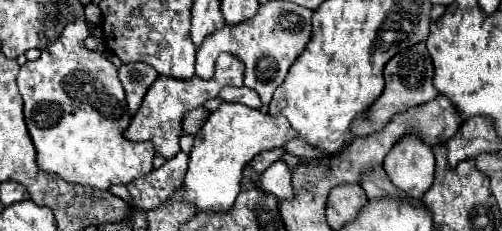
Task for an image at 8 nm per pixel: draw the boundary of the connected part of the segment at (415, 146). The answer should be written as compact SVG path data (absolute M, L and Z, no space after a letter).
M408 135L388 153L384 171L400 191L422 197L434 181L434 153L416 135Z

